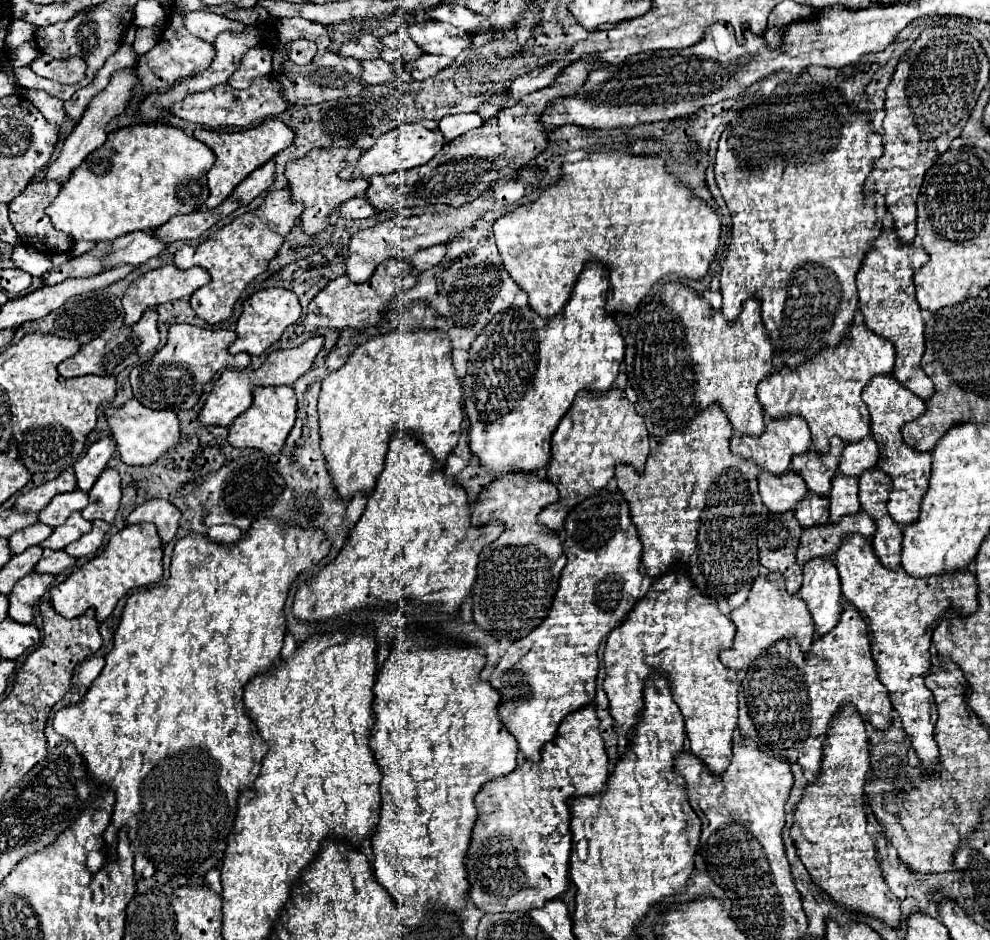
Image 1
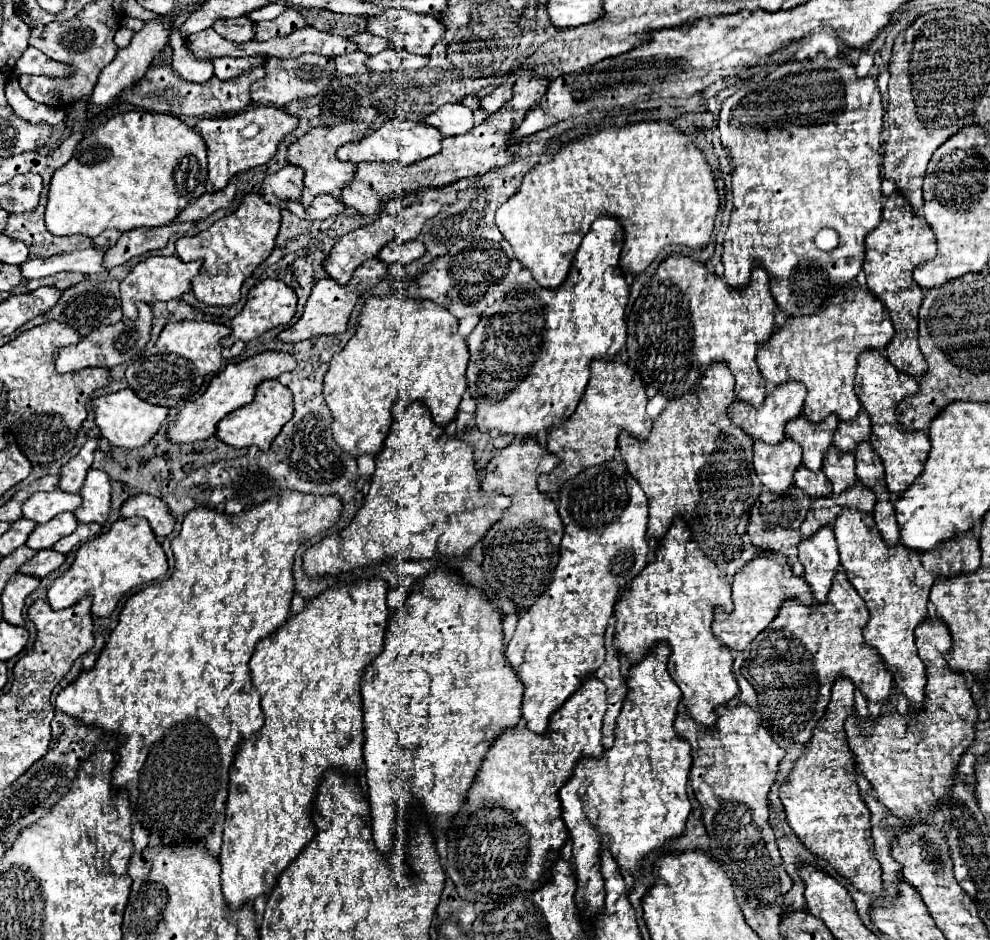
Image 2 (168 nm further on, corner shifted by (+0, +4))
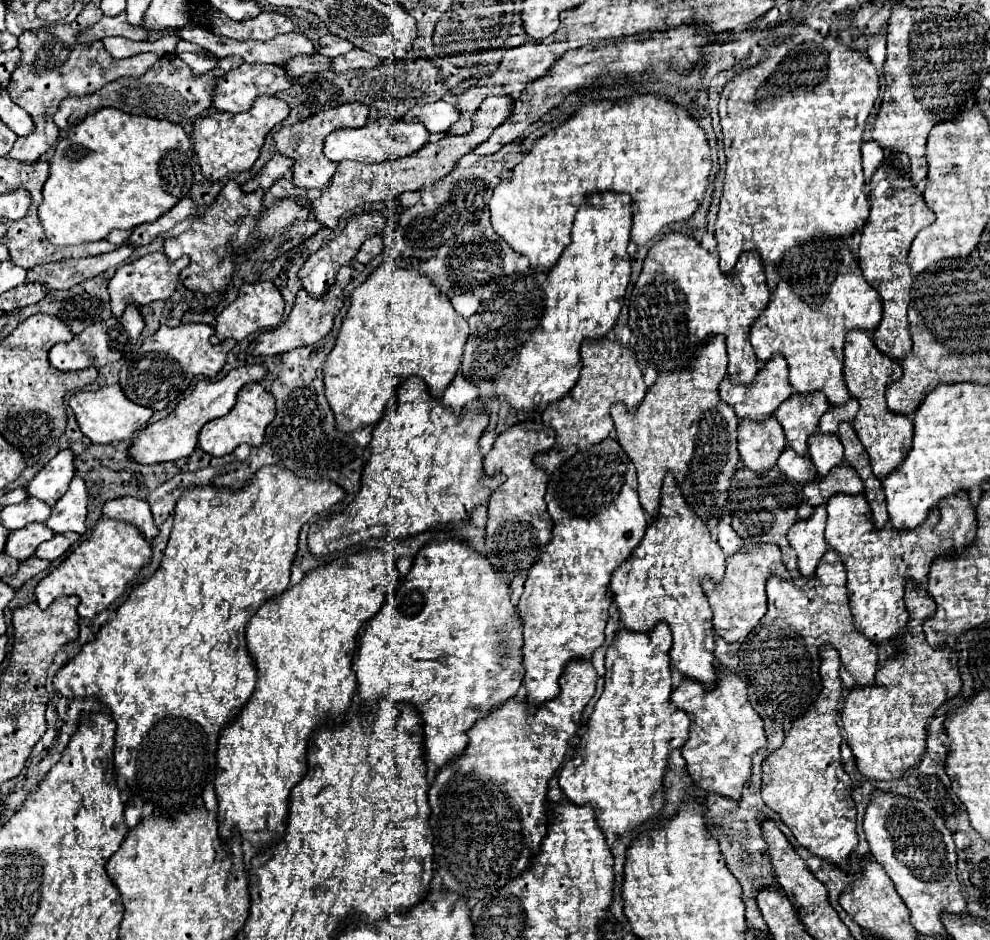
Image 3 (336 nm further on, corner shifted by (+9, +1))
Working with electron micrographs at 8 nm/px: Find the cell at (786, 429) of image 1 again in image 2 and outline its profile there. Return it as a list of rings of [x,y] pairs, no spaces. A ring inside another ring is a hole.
[[[783,384],[781,388],[769,390],[765,404],[761,408],[749,408],[749,404],[733,402],[729,408],[729,420],[739,426],[747,436],[753,440],[761,440],[765,444],[781,444],[785,440],[785,424],[797,416],[801,416],[803,410],[803,400],[805,400],[805,386],[803,384]]]

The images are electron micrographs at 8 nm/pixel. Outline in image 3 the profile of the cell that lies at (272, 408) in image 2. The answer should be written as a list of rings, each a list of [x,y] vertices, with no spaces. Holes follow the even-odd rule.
[[[248,383],[248,385],[244,385],[240,389],[240,393],[238,393],[238,401],[232,407],[232,411],[228,415],[220,417],[220,419],[208,421],[200,429],[200,433],[198,433],[198,449],[206,451],[210,455],[222,457],[222,455],[232,453],[242,443],[248,443],[248,445],[258,447],[262,443],[262,439],[264,439],[266,425],[272,421],[272,415],[276,415],[274,409],[276,407],[274,407],[272,395],[260,383]]]

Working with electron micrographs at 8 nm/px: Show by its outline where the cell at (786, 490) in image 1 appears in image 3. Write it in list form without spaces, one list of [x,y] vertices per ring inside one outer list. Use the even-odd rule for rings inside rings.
[[[774,415],[764,421],[744,419],[738,423],[738,451],[750,471],[766,471],[768,467],[774,467],[784,447],[784,429]]]

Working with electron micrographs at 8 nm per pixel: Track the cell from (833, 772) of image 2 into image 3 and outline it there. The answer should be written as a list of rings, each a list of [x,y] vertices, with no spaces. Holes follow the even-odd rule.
[[[832,645],[820,647],[822,691],[808,711],[796,719],[784,737],[784,743],[766,755],[762,763],[762,799],[778,813],[782,823],[792,831],[798,845],[810,853],[846,869],[848,857],[858,845],[856,807],[850,797],[852,781],[842,767],[838,727],[838,707],[842,703],[842,681],[838,675],[840,657]]]

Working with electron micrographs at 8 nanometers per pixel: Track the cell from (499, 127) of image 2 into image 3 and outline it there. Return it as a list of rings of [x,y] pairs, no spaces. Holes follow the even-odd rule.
[[[492,95],[492,97],[486,97],[480,103],[480,107],[476,109],[476,113],[472,115],[474,117],[474,129],[468,135],[432,139],[420,151],[406,155],[406,157],[400,157],[400,159],[390,159],[384,163],[374,163],[374,165],[372,163],[370,165],[368,163],[356,163],[356,161],[340,163],[330,185],[324,187],[322,195],[310,203],[310,211],[314,211],[314,219],[318,223],[322,223],[324,227],[334,229],[338,225],[340,217],[358,205],[374,203],[374,201],[388,201],[388,199],[402,195],[404,191],[422,191],[422,189],[430,187],[432,183],[436,183],[444,175],[448,175],[448,171],[452,171],[452,165],[456,165],[456,161],[462,155],[470,153],[476,145],[480,145],[484,139],[488,139],[488,135],[500,123],[504,123],[504,119],[508,117],[508,107],[512,107],[510,97]]]

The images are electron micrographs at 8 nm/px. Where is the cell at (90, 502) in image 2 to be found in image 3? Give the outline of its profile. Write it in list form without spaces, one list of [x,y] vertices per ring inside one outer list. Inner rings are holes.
[[[74,477],[70,481],[68,491],[56,501],[56,505],[52,507],[52,515],[48,517],[46,525],[54,531],[54,533],[78,533],[84,535],[86,533],[86,507],[88,507],[88,493],[86,493],[86,485],[80,477]]]

